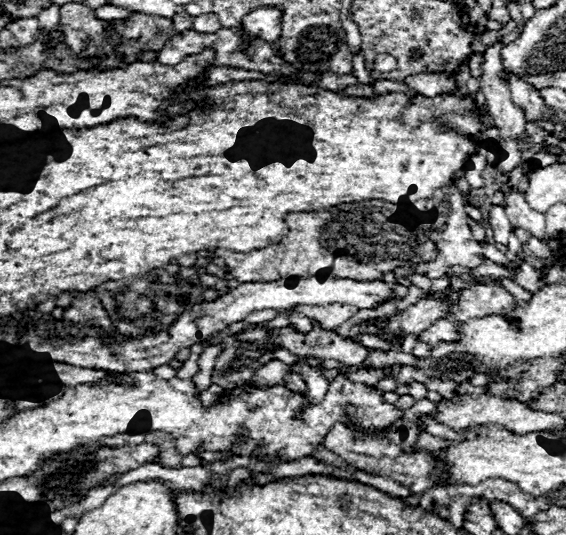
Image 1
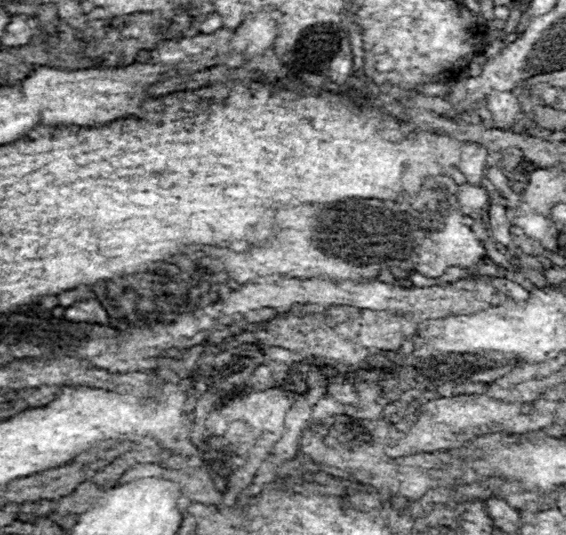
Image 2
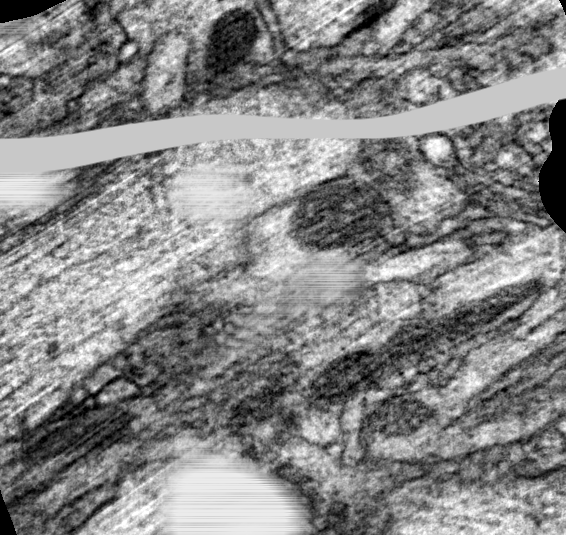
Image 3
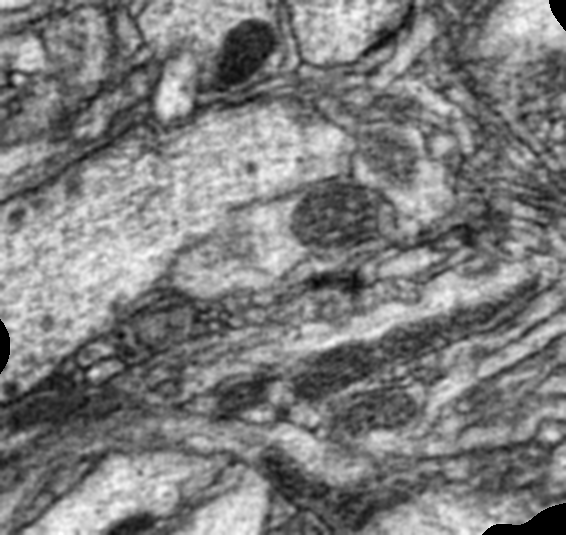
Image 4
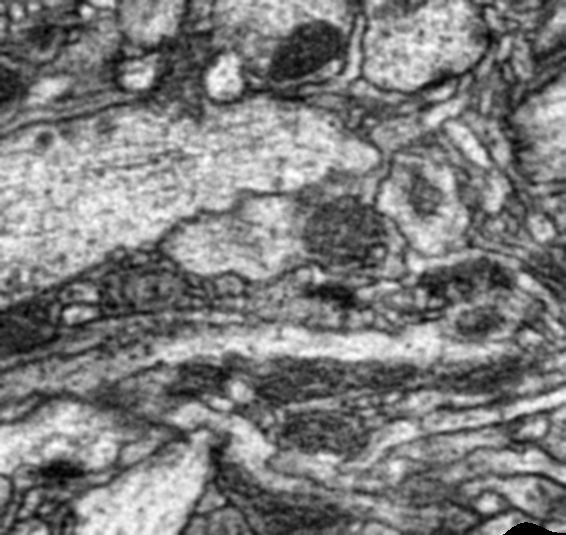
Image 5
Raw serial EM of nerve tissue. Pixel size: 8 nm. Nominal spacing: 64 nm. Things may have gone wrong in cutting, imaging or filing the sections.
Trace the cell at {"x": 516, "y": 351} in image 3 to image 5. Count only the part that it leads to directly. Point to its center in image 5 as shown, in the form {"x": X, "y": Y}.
{"x": 395, "y": 432}

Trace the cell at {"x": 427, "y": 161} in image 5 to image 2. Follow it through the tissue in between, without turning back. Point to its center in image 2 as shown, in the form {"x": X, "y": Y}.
{"x": 442, "y": 241}

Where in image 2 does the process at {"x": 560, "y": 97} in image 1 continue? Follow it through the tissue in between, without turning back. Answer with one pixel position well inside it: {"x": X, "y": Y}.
{"x": 546, "y": 93}

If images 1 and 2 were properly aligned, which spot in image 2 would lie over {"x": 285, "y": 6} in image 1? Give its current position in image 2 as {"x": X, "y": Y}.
{"x": 285, "y": 6}

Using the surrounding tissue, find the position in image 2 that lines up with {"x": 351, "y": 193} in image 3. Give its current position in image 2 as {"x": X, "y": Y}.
{"x": 374, "y": 217}

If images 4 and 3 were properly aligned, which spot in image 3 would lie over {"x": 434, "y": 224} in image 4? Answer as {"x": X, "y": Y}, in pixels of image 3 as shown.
{"x": 432, "y": 226}

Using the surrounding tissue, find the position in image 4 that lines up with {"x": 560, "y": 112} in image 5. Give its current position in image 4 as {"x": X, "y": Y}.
{"x": 502, "y": 37}

